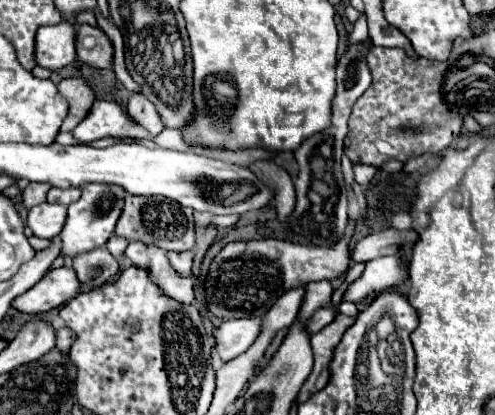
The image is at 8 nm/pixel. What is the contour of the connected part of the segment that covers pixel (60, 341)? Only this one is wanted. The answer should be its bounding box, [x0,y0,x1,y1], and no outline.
[55,328,75,356]

